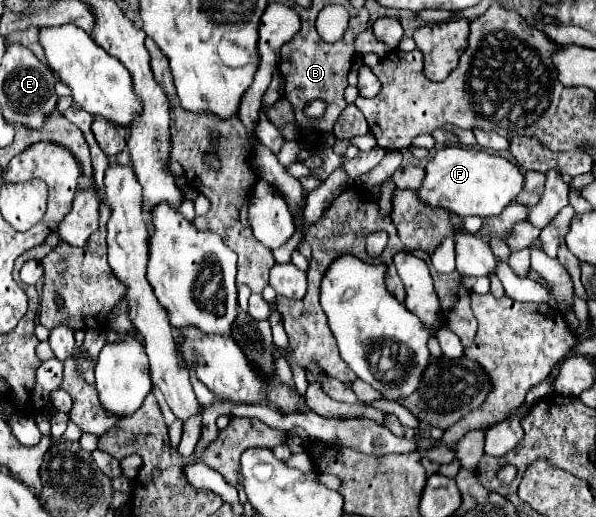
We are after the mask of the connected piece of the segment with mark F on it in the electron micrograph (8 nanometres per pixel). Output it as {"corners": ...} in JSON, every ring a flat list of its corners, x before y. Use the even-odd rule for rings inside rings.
{"corners":[[443,147,425,165,425,179,417,189,419,199,429,207,441,207,457,217,477,215,481,219,499,215,523,189,523,173,505,157,475,147]]}

